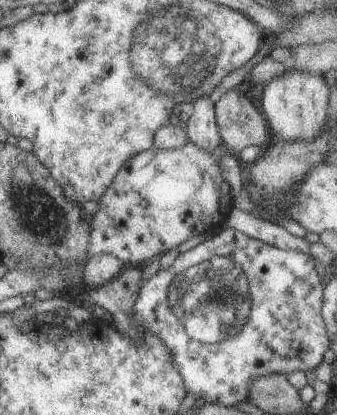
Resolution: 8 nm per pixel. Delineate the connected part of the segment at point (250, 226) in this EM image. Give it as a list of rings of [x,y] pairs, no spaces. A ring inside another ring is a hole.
[[[233,207],[225,223],[232,230],[275,246],[279,250],[293,250],[302,254],[309,252],[309,243],[304,238],[292,236],[285,228],[246,211],[239,211]]]

